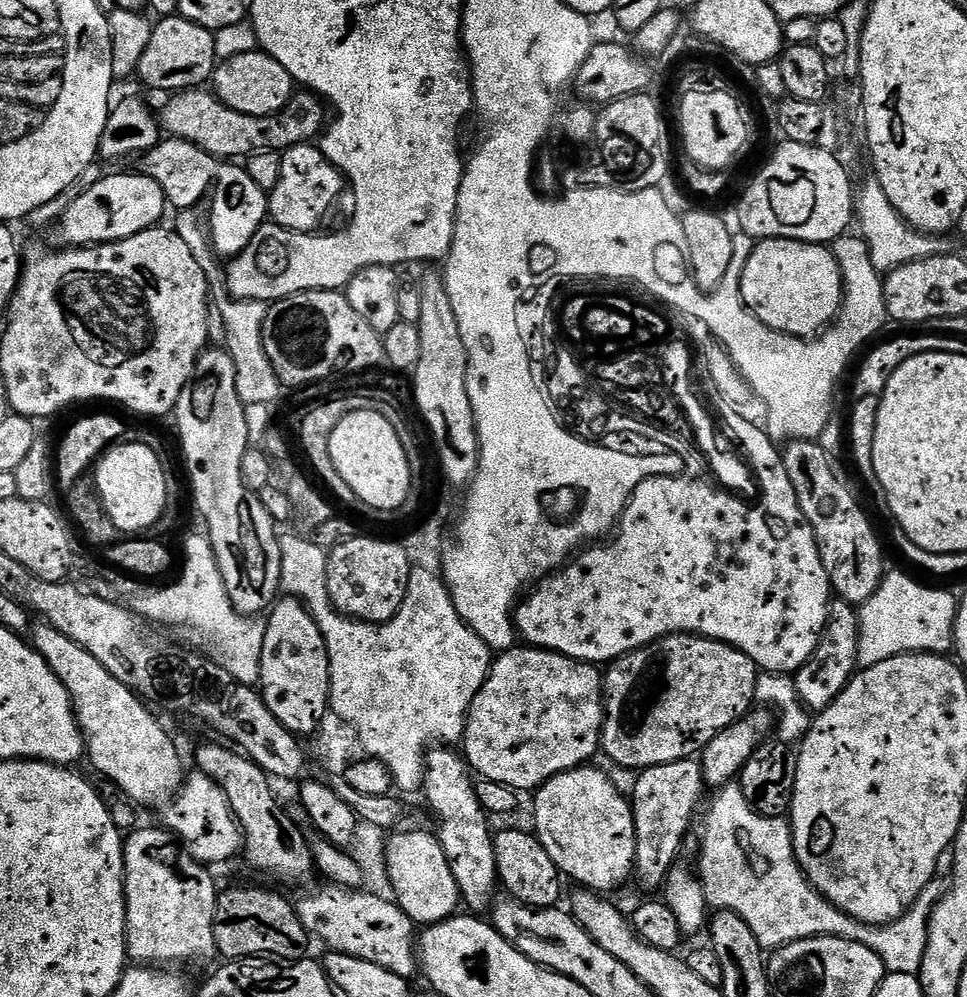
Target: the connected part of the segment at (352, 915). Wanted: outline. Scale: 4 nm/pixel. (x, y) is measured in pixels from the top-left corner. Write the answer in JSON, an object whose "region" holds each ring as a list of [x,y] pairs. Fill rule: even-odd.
{"region":[[[327,886],[328,888],[320,888],[317,892],[312,892],[309,896],[304,896],[299,901],[295,901],[294,907],[300,916],[302,926],[308,932],[309,937],[321,940],[324,944],[329,944],[327,947],[333,952],[341,952],[342,954],[350,954],[354,958],[362,958],[366,962],[374,962],[374,966],[382,966],[382,970],[390,970],[390,974],[398,974],[406,981],[413,979],[412,975],[417,975],[418,972],[418,928],[417,925],[412,923],[412,919],[396,905],[395,899],[387,898],[383,900],[380,896],[375,896],[374,893],[368,892],[369,890],[353,890],[350,888],[341,888],[339,886]]]}

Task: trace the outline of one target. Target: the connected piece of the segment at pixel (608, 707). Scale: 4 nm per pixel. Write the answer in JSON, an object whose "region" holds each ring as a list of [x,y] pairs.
{"region":[[[679,632],[676,636],[663,636],[660,640],[654,641],[653,644],[647,644],[645,648],[639,648],[633,652],[627,652],[625,656],[619,656],[617,660],[611,661],[607,665],[606,671],[602,676],[604,729],[600,732],[600,746],[603,755],[608,755],[620,768],[643,770],[650,767],[658,767],[659,764],[677,763],[680,760],[687,760],[703,753],[704,747],[719,732],[726,730],[730,725],[736,723],[737,720],[742,720],[748,715],[756,700],[757,675],[756,663],[746,654],[742,654],[736,648],[730,647],[729,644],[723,644],[721,640],[708,640],[704,636],[689,636],[687,632]]]}

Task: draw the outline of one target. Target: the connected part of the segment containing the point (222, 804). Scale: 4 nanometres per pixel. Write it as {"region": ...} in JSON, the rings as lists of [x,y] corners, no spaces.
{"region":[[[199,770],[193,771],[180,785],[180,791],[172,797],[163,809],[163,827],[179,838],[186,845],[188,853],[205,866],[220,864],[231,856],[241,855],[244,846],[244,833],[236,816],[232,812],[230,802],[211,778]]]}

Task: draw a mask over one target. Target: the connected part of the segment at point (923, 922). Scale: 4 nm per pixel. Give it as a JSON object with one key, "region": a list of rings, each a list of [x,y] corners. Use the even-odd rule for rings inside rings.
{"region":[[[729,782],[719,789],[708,808],[708,852],[698,856],[698,877],[704,888],[709,909],[736,912],[754,930],[760,947],[775,950],[790,942],[798,942],[815,936],[843,936],[862,946],[870,946],[874,954],[882,958],[888,972],[917,975],[926,954],[928,942],[928,919],[932,917],[933,901],[921,898],[909,908],[907,914],[893,924],[863,924],[848,916],[840,908],[835,908],[826,897],[813,888],[796,860],[792,845],[792,825],[779,816],[763,816],[755,812],[745,798],[739,783]]]}

